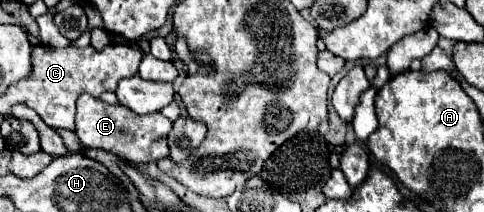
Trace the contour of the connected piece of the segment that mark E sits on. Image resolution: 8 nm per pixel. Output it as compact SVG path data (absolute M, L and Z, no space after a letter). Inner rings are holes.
M92 95L78 97L76 137L86 149L104 149L136 165L160 161L170 155L168 141L166 141L170 129L172 129L172 121L166 119L162 113L138 115L126 109L124 105L108 105L102 99L96 99Z

